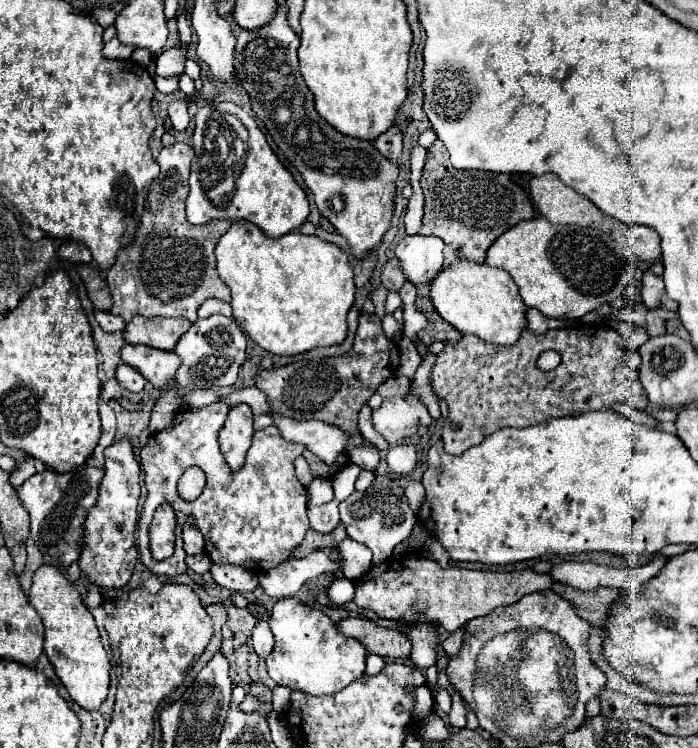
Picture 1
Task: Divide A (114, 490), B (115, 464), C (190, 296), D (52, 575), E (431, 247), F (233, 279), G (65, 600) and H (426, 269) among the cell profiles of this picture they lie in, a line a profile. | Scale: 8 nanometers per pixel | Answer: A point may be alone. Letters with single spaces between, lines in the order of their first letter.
A B
C
D G
E H
F

